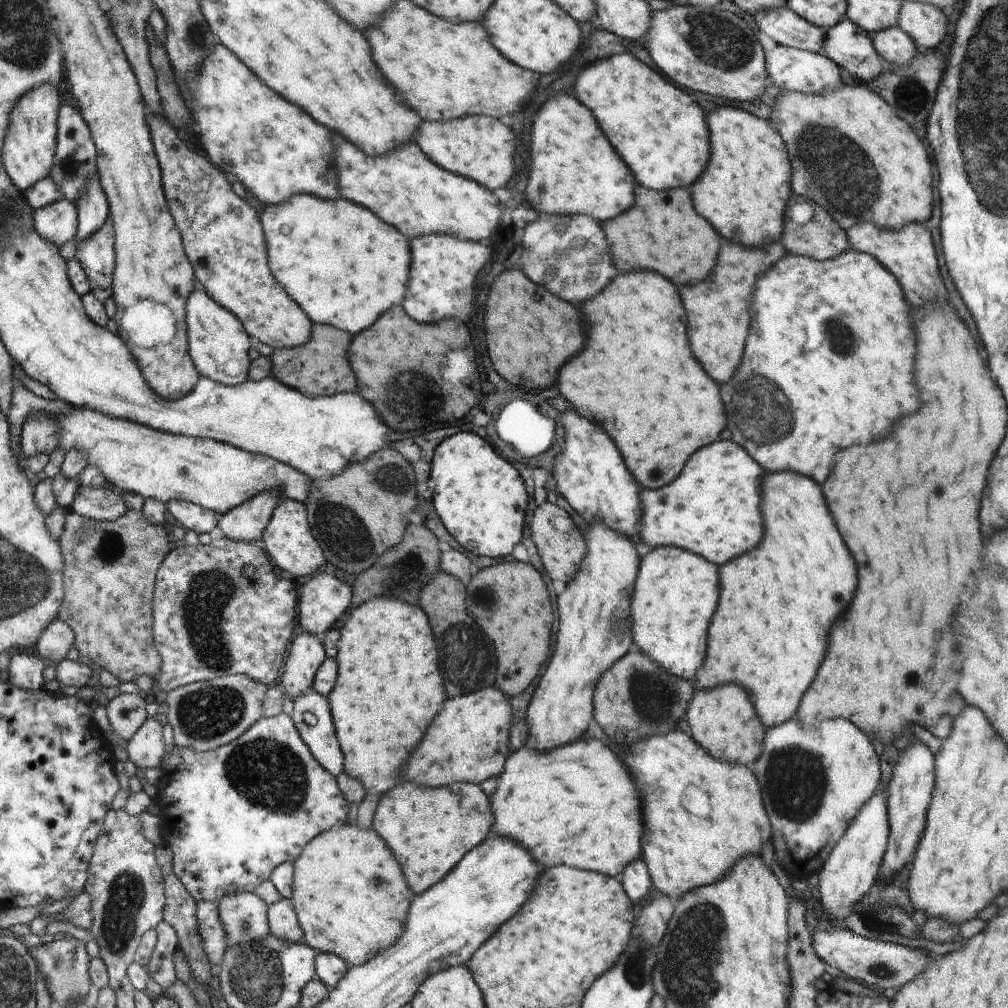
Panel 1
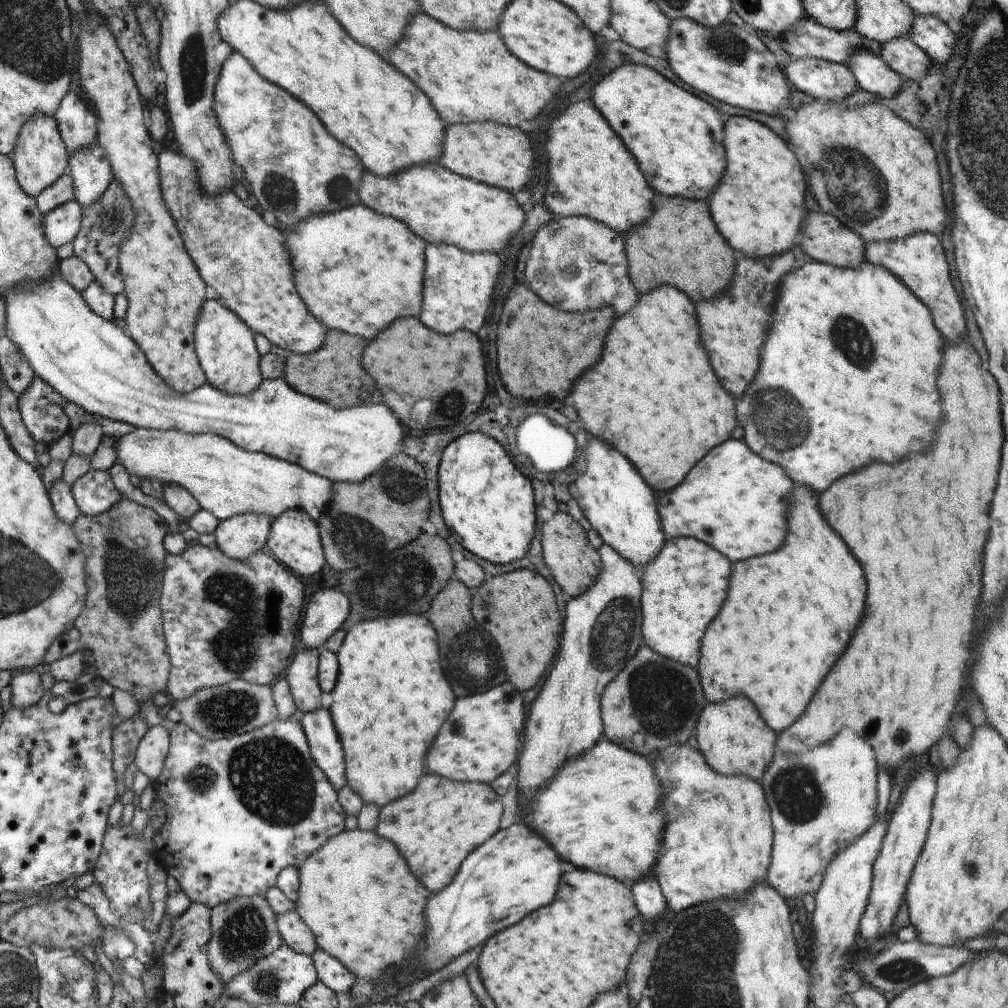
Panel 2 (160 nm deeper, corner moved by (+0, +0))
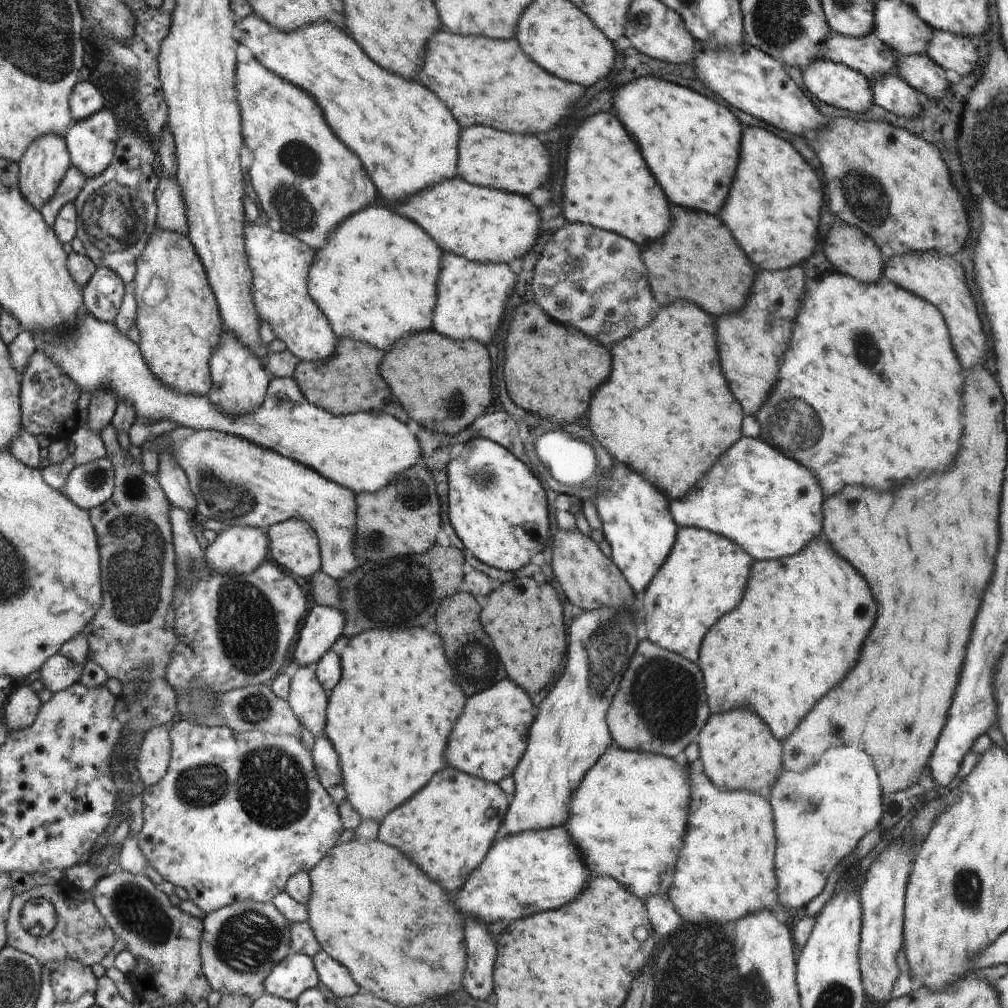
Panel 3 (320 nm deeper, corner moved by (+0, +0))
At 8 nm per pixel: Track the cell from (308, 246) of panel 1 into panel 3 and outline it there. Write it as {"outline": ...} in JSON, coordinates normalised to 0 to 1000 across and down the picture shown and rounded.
{"outline":[[[369,202],[341,218],[328,234],[325,246],[313,249],[305,281],[310,298],[319,307],[334,334],[347,334],[386,348],[393,337],[429,325],[438,248],[417,223],[380,203]]]}

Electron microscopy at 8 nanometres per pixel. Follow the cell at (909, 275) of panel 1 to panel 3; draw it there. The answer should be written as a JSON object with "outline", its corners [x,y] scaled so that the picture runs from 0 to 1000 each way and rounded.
{"outline":[[[905,250],[888,254],[878,259],[877,276],[926,302],[938,317],[942,335],[954,365],[964,365],[978,359],[978,332],[974,317],[970,315],[968,302],[958,283],[956,265],[946,255],[933,255],[928,251]]]}

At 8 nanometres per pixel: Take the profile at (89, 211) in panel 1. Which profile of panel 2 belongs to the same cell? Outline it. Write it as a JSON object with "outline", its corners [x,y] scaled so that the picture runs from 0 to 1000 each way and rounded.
{"outline":[[[99,143],[92,144],[91,147],[83,147],[81,151],[75,151],[73,155],[68,155],[69,166],[67,174],[71,177],[73,183],[73,199],[82,206],[91,204],[91,200],[99,198],[101,192],[106,190],[112,179],[109,161],[107,161],[107,153],[103,151],[103,147],[99,147]]]}

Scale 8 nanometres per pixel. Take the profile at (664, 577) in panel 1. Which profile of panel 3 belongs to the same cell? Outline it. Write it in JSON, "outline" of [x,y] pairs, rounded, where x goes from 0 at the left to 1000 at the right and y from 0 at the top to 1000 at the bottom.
{"outline":[[[674,523],[675,540],[667,556],[647,574],[647,583],[636,590],[639,632],[683,655],[692,655],[696,633],[702,623],[720,607],[732,601],[738,591],[746,554],[723,534],[692,523]]]}

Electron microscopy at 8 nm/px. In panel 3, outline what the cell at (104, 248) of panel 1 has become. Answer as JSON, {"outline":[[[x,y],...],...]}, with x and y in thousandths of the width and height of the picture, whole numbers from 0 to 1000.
{"outline":[[[126,131],[116,139],[114,155],[105,170],[89,176],[81,188],[72,198],[77,213],[75,235],[83,243],[85,254],[97,265],[105,265],[118,272],[127,282],[134,278],[137,270],[138,254],[143,245],[150,240],[155,221],[158,218],[158,202],[156,200],[159,183],[159,152],[156,150],[156,139],[150,143],[135,132]]]}

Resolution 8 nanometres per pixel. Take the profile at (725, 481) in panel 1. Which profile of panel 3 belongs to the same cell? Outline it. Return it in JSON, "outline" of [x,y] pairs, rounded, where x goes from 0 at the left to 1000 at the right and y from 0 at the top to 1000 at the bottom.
{"outline":[[[738,435],[730,444],[724,444],[714,456],[710,456],[710,464],[690,479],[681,492],[673,496],[665,496],[666,511],[674,523],[692,523],[722,532],[724,536],[730,536],[746,554],[750,556],[766,556],[776,552],[786,552],[800,544],[805,536],[815,533],[817,498],[815,483],[811,472],[802,464],[782,454],[772,445],[760,440],[756,436]]]}

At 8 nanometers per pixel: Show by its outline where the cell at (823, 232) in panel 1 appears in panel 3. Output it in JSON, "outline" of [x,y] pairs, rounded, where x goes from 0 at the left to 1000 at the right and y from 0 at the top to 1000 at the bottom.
{"outline":[[[831,220],[820,230],[817,252],[826,268],[858,281],[876,276],[878,258],[870,242],[852,226]]]}

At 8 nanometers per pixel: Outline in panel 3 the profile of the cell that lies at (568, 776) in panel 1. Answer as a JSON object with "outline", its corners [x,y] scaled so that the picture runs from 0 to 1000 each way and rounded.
{"outline":[[[608,740],[607,742],[602,742],[597,752],[582,766],[581,772],[574,778],[569,790],[566,792],[566,806],[560,820],[566,826],[567,833],[575,845],[574,849],[577,850],[583,861],[587,861],[585,865],[589,869],[607,870],[614,874],[614,877],[618,878],[620,882],[623,882],[637,893],[641,892],[642,889],[662,888],[669,875],[671,851],[673,851],[675,841],[679,839],[679,829],[681,829],[681,819],[683,819],[683,808],[685,808],[685,790],[687,790],[687,786],[685,786],[685,772],[683,772],[681,758],[683,757],[679,753],[672,755],[661,749],[637,745],[623,745],[613,740]]]}

